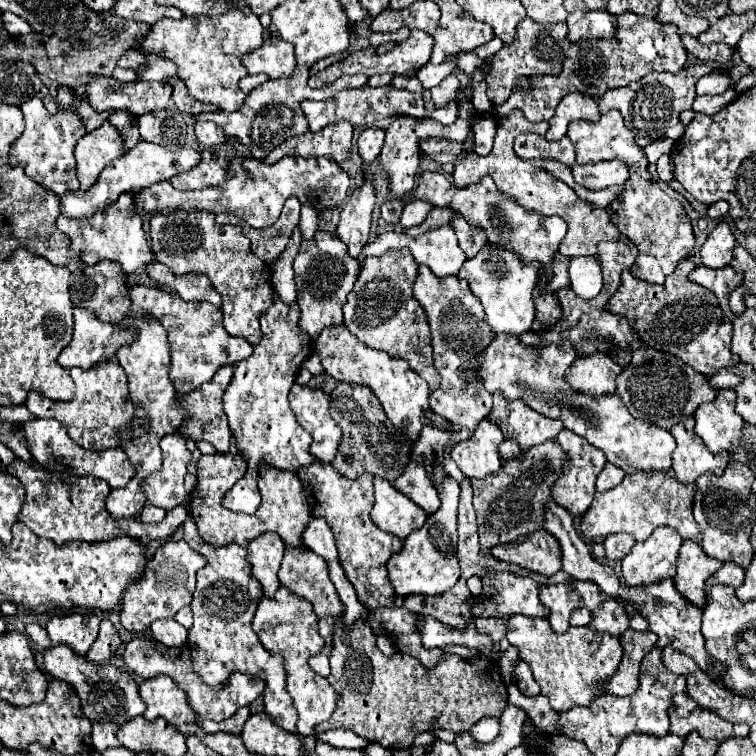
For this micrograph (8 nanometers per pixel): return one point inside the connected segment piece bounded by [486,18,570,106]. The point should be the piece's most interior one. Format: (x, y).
(538, 49)

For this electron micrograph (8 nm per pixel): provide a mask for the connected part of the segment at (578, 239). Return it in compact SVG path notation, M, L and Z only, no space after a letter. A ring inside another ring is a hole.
M520 110L510 112L504 118L498 118L498 132L494 138L494 152L490 152L488 156L466 156L464 162L458 164L458 172L452 174L452 182L454 186L462 188L474 182L480 182L486 174L490 174L498 186L498 190L510 198L514 198L514 202L520 202L520 206L526 212L538 212L542 216L560 216L566 220L568 224L568 234L564 236L562 244L560 244L560 254L572 258L572 256L592 256L598 252L598 244L600 242L618 242L620 240L620 230L612 224L612 220L608 218L608 212L604 212L602 208L592 206L590 202L584 202L582 198L578 198L574 194L574 190L570 186L566 186L564 182L560 182L558 178L550 176L546 170L542 170L540 164L536 162L526 162L522 158L518 158L512 150L512 142L518 134L526 132L534 132L544 135L549 128L548 122L530 122L524 118L524 114Z

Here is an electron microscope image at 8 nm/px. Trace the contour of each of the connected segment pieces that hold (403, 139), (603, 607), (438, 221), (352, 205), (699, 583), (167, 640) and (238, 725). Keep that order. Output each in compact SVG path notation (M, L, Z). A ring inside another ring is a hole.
M400 114L390 128L386 130L386 142L384 148L378 156L382 172L388 178L388 188L392 198L408 198L414 192L414 178L416 172L420 168L420 160L422 160L422 150L420 150L420 142L428 140L428 138L444 138L450 142L464 142L466 136L470 132L470 124L468 122L454 122L450 126L444 126L440 122L436 122L434 118L414 118L414 116L406 116Z
M572 580L572 582L562 582L562 584L554 584L554 586L542 586L540 588L540 602L550 608L550 626L556 634L566 634L570 628L570 614L572 610L578 608L588 608L592 612L592 620L586 628L594 630L594 632L606 632L612 636L622 636L628 628L630 628L630 616L624 608L624 604L618 598L612 598L608 594L604 594L596 582L582 582L582 580Z
M433 207L425 221L415 227L404 229L404 233L410 237L417 237L428 230L451 222L454 210L446 207Z
M368 176L342 208L336 234L348 246L348 254L352 258L358 258L362 248L368 242L370 216L374 210L374 202L376 202L376 190L374 190L372 178Z
M684 540L678 558L678 574L674 576L676 588L696 606L706 604L704 596L704 582L722 568L722 562L708 556L700 544L692 540Z
M156 620L150 626L154 640L160 640L166 646L184 646L188 630L176 620Z
M240 708L236 710L230 718L226 718L224 722L204 722L202 730L204 732L228 732L228 734L240 734L246 718L250 716L248 708Z

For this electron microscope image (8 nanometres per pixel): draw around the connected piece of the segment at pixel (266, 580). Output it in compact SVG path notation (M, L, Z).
M264 532L258 538L250 540L246 550L252 564L252 574L260 580L264 596L272 598L280 588L278 568L286 552L284 540L276 532Z

